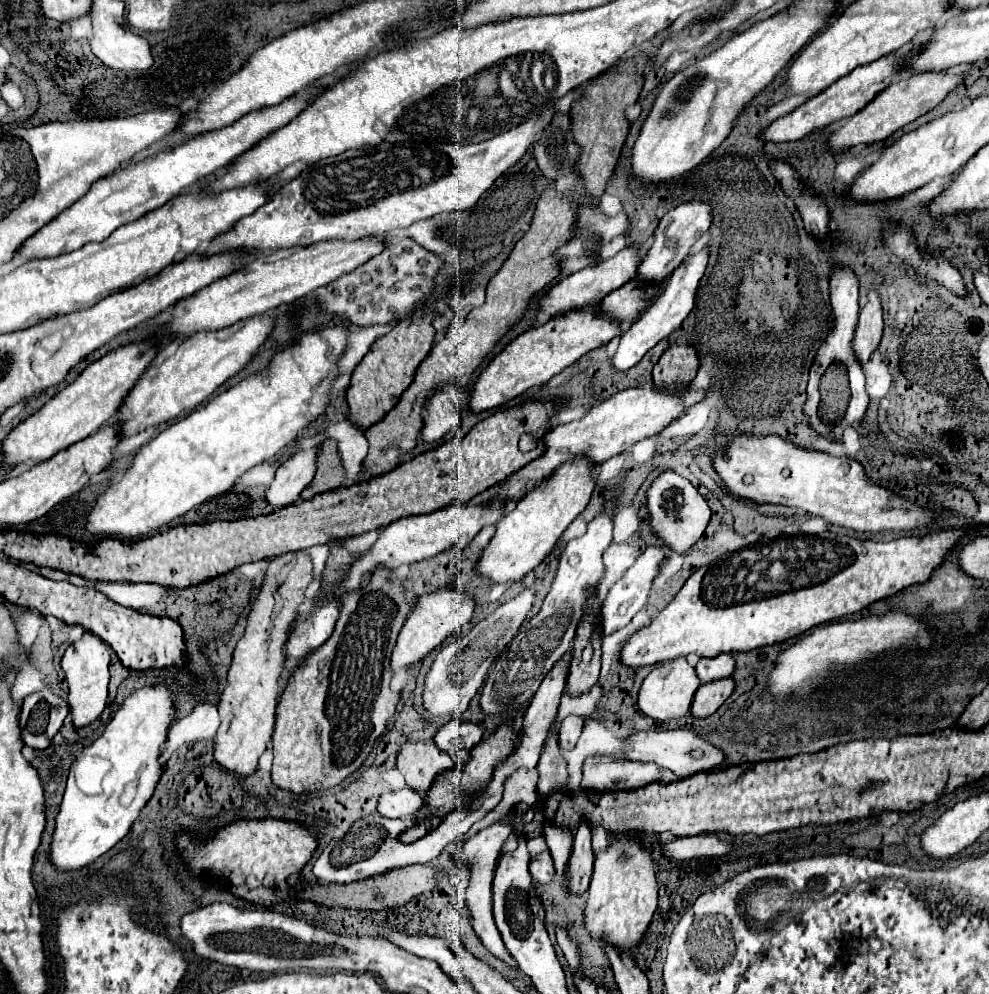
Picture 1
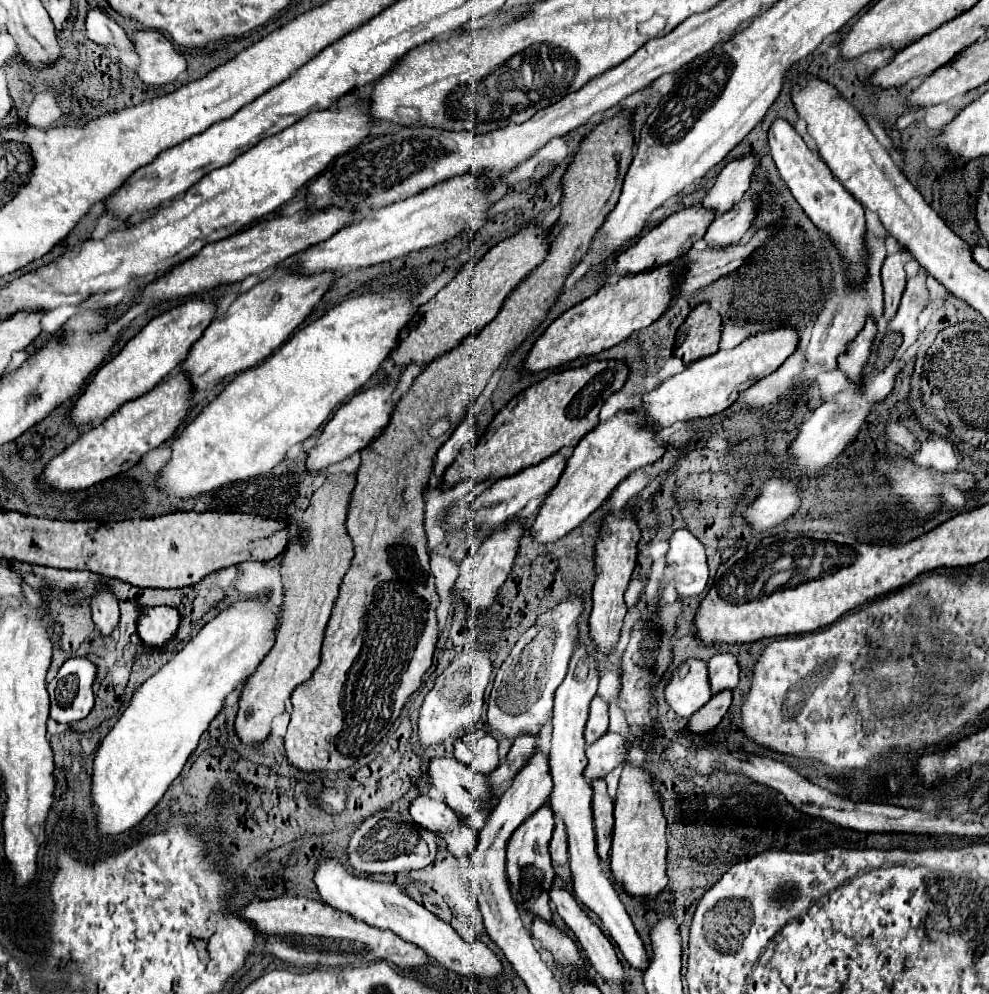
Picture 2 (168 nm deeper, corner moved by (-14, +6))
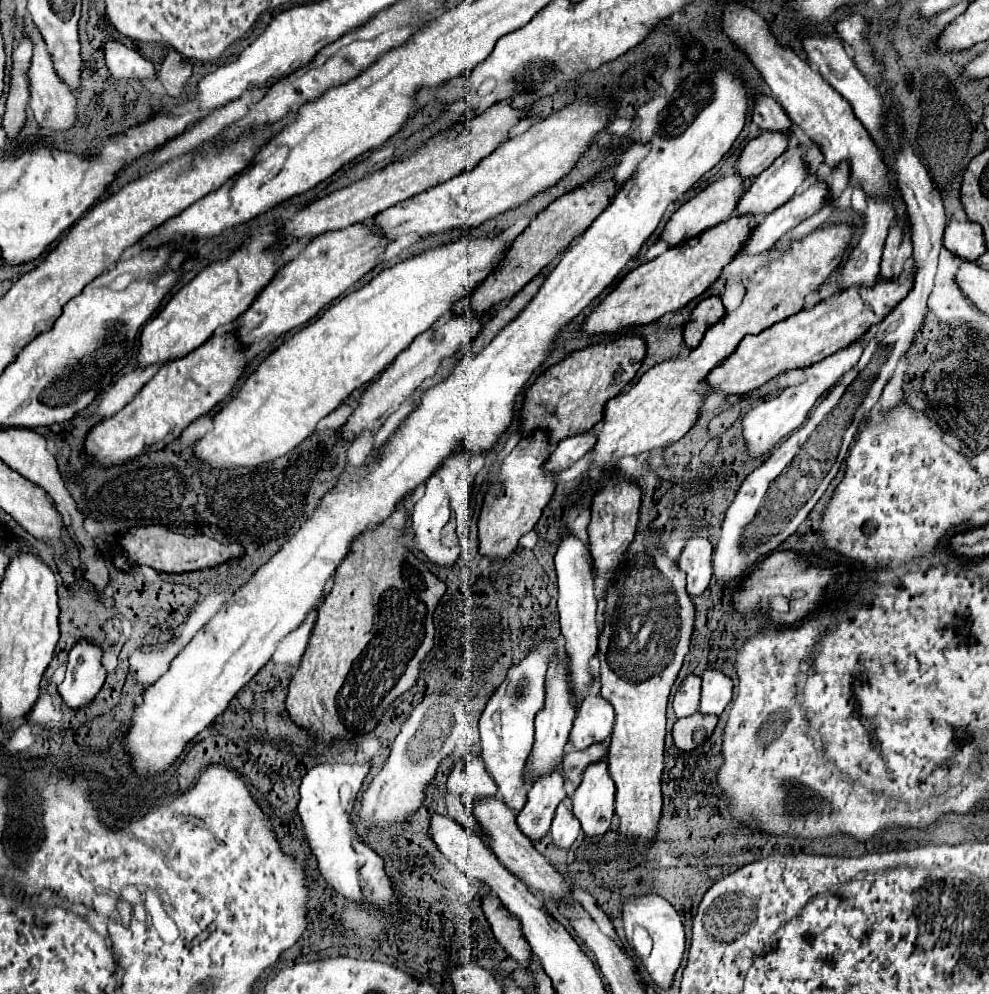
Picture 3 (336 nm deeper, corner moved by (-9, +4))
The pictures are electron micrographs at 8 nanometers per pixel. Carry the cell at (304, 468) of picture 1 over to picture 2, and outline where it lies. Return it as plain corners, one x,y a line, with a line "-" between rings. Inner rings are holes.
386,377
382,383
374,385
368,391
354,395
348,403
344,403
334,413
334,417
326,423
318,443
308,451
308,461
306,461
308,471
314,473
314,471
328,469
332,463
338,463
338,461
354,455
356,451
362,451
366,445
370,445
384,431
384,427
390,423
390,415
394,409
392,395
394,395
396,387
398,387
398,379

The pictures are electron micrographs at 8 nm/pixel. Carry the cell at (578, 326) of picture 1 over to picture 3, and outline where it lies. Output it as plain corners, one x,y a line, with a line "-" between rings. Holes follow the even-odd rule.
731,217
719,223
717,227
701,233
699,237
693,237
685,241
683,245
667,249
657,259
629,271
615,285
615,289
609,291
607,297
601,299
601,303
585,317
581,325
581,333
583,335
601,335
601,333
611,335
631,325
633,327
649,325
653,321
659,321
665,313
673,313
685,307
691,299
699,297
705,289
709,289
709,285
719,277
721,269
737,255
753,223
757,223
757,219

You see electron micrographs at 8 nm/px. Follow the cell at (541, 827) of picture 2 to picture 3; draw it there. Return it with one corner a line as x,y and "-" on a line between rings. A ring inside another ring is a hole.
559,769
547,777
537,779
529,789
525,807
517,815
519,831
527,835
531,841
543,839
549,833
555,809
563,799
565,791

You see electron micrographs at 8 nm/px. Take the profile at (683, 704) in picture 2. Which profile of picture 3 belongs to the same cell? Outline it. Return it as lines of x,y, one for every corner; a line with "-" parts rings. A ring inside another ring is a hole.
687,675
673,697
675,715
677,717
693,715
699,709
699,693
701,693
701,677

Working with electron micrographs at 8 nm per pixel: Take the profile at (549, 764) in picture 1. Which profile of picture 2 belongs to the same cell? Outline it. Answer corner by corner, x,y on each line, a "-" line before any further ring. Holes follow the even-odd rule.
580,635
576,639
576,649
570,657
568,673
562,685
556,691
554,699
554,715
552,715
552,747
550,747
550,771
554,779
554,789
550,795
550,805
556,815
562,817
566,831
568,831
568,849
570,849
570,869
572,869
572,881
574,881
574,893
582,905
592,909
596,915
600,915
604,927
610,931
612,939
618,943
620,951
624,953
626,961
632,967
646,969
648,957
644,951
644,943
638,937
614,885
606,877
600,865
600,857
596,853
596,837
594,837
594,825
592,825
592,787
582,777
582,771
586,767
586,743
584,743
584,725
588,717
588,707
592,697
598,689
598,665
596,657
588,651
588,647
582,643

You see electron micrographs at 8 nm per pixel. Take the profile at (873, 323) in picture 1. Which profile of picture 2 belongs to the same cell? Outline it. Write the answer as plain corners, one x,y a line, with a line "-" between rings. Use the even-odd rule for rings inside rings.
900,247
898,253
888,255
882,265
882,285
884,285
884,319
892,319
898,311
900,297
906,287
906,271
904,265
912,261
912,255
908,249

